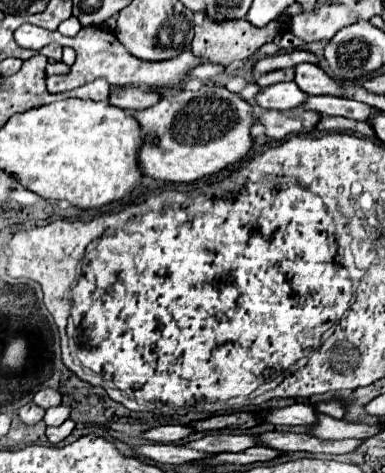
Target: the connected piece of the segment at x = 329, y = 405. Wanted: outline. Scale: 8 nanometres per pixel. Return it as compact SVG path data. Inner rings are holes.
M336 401L318 403L316 411L320 411L320 413L326 413L326 415L330 415L330 417L338 417L338 419L342 419L342 417L344 417L344 409L342 409L342 405L340 405L340 403L336 403Z

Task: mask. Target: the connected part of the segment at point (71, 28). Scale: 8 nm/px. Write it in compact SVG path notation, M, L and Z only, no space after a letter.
M74 15L68 17L66 21L62 21L60 27L58 27L58 31L60 31L62 35L68 35L68 37L74 37L80 29L82 29L82 25L78 23L78 19L74 19Z

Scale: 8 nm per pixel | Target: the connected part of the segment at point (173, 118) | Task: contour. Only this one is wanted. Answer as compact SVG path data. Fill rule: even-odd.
M206 83L198 91L180 89L166 93L158 105L136 111L134 115L148 135L148 141L140 149L142 173L162 181L190 183L204 175L218 173L244 159L254 143L250 135L256 123L252 105L238 93L214 83ZM150 137L158 137L160 143L154 145Z

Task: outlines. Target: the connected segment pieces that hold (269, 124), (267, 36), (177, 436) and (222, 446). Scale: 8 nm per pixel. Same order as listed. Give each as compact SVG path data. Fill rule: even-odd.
M302 107L290 111L268 111L266 115L258 117L258 123L266 125L266 135L272 139L284 139L294 133L308 135L316 129L318 121L320 121L320 113Z
M204 15L202 25L194 27L194 39L192 39L192 51L194 55L204 57L210 63L230 65L236 59L248 59L258 47L272 41L276 33L280 31L278 21L270 21L266 27L254 27L246 19L232 19L232 21L214 21L212 17Z
M166 425L166 427L152 427L142 433L144 439L154 443L168 443L168 441L182 441L190 435L190 427L184 425Z
M208 433L202 439L190 441L184 447L196 449L196 451L206 451L210 455L222 453L222 451L244 451L248 447L254 447L254 437L252 435L218 435L218 433Z

